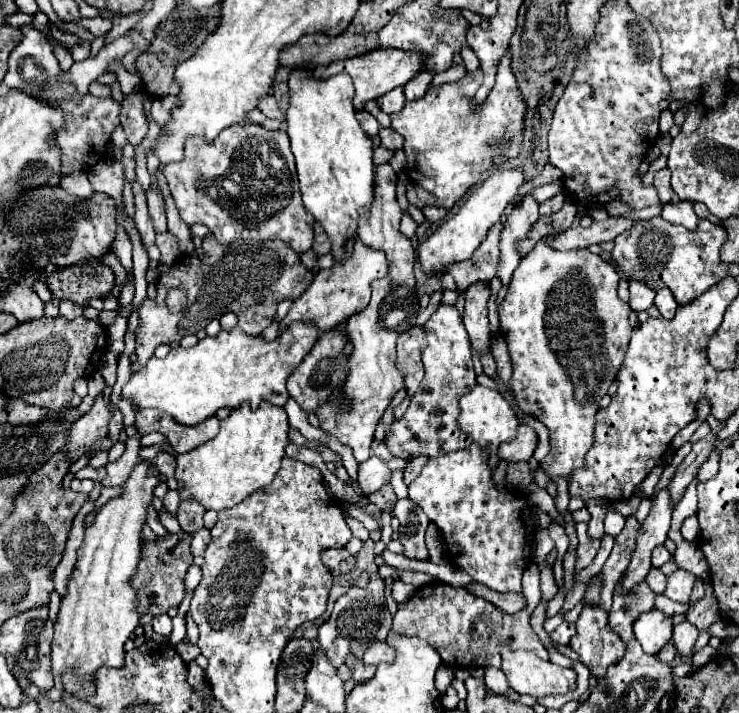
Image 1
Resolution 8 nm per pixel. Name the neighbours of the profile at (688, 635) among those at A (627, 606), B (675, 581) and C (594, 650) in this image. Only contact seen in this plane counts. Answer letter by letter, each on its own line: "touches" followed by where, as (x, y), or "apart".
A: apart
B: apart
C: apart

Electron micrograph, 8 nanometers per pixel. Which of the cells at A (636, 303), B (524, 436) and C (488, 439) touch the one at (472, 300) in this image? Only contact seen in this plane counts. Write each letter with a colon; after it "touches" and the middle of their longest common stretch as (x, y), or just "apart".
A: apart
B: apart
C: apart

